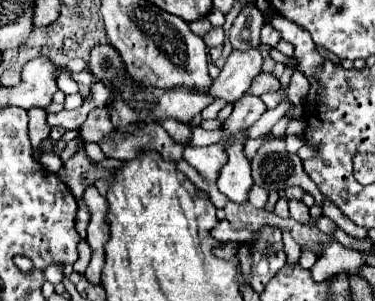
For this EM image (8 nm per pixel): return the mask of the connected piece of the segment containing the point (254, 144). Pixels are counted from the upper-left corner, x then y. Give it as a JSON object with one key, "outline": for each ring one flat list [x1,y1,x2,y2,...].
{"outline":[[268,133,268,135,258,137,258,139,246,139,246,143,244,143,244,155,246,155,246,159,254,159,256,151,258,151,266,141,272,141,272,139,286,139,286,135,282,135,282,137,274,137,272,133]]}

